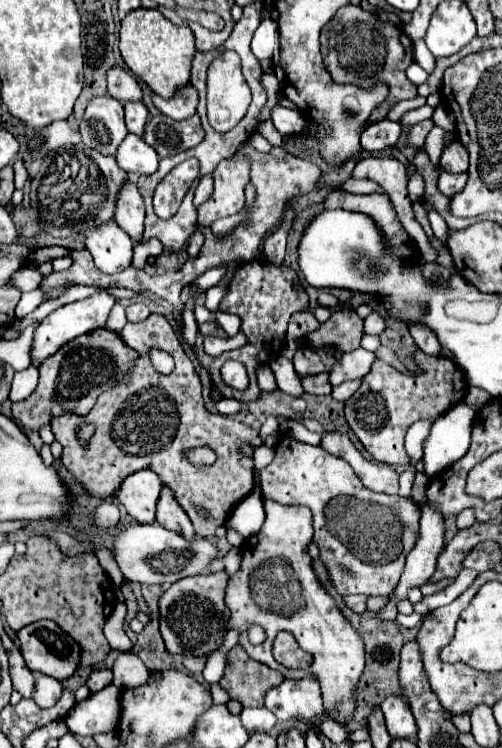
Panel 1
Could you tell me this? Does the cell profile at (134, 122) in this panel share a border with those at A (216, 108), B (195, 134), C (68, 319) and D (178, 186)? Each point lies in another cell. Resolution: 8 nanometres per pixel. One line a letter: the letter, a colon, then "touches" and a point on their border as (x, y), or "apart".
A: apart
B: touches (145, 125)
C: apart
D: apart

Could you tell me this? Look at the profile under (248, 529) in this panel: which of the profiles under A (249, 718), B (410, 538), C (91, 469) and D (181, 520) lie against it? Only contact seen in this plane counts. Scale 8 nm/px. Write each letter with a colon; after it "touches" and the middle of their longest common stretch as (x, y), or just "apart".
A: apart
B: touches (260, 489)
C: touches (237, 504)
D: apart

